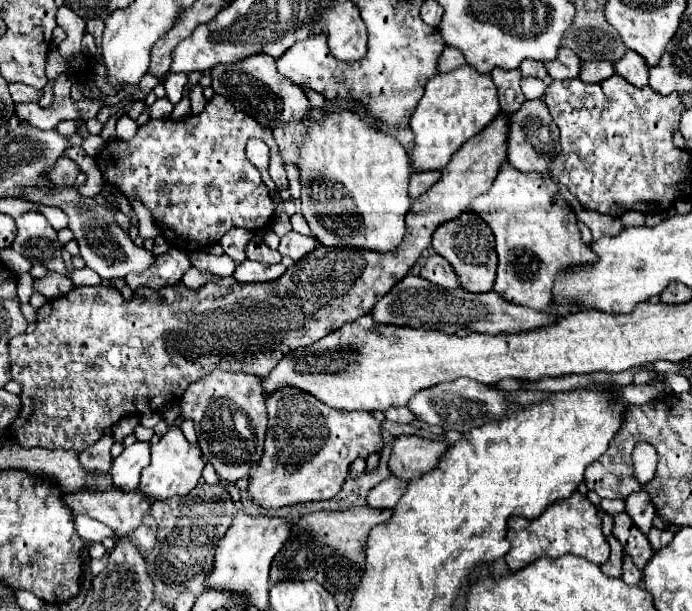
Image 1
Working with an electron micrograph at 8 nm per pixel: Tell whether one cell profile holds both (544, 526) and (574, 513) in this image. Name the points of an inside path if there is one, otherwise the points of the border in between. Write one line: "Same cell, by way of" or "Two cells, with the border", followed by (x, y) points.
Same cell, by way of (549, 516)

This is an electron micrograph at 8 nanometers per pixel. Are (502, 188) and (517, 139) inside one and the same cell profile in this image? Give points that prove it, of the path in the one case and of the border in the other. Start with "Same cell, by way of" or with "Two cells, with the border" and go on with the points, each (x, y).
Two cells, with the border (507, 159), (508, 162), (510, 162), (510, 164), (512, 164), (514, 168), (520, 170), (520, 172), (537, 172), (538, 174), (551, 175)

